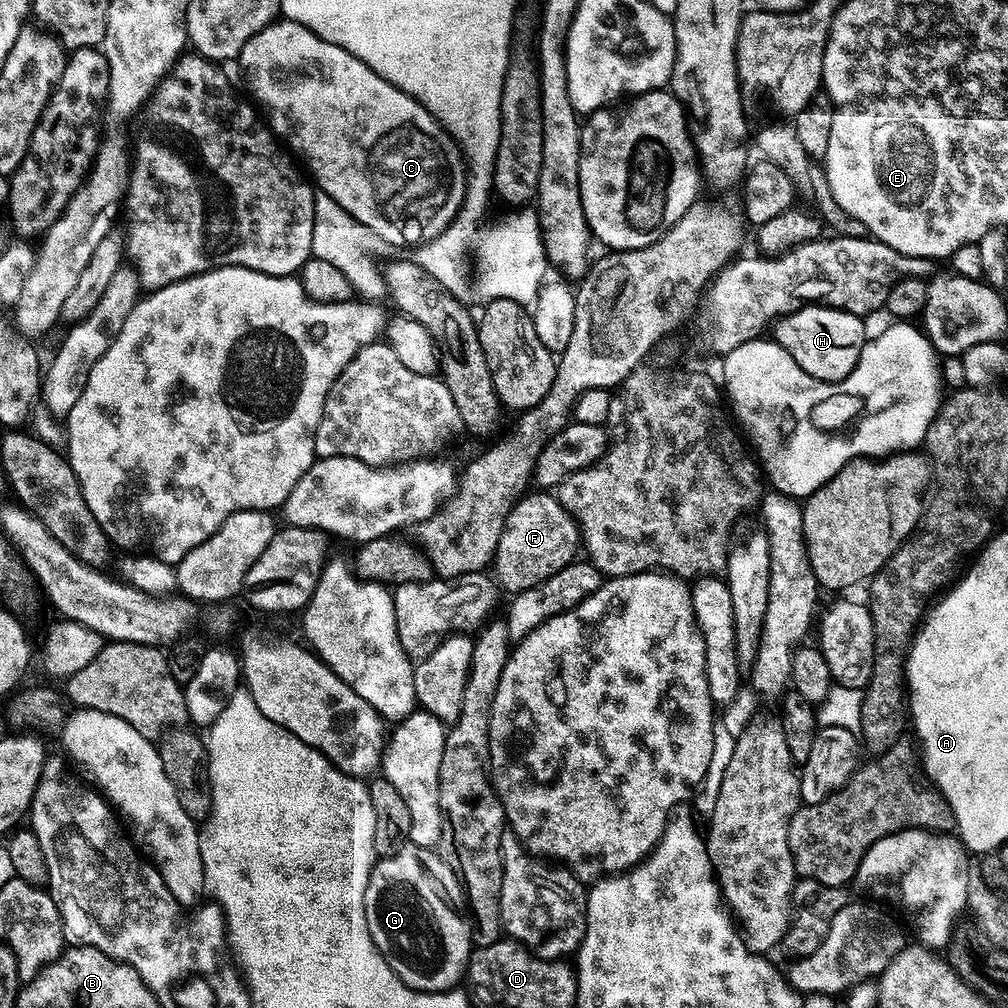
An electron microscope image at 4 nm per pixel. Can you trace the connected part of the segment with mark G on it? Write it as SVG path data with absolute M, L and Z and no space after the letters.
M405 850L394 856L377 859L366 888L366 926L374 946L378 946L394 974L398 974L406 986L419 992L446 992L455 989L460 979L465 979L468 959L474 951L472 925L463 911L460 913L458 909L450 908L439 882L415 856L417 853L411 851Z

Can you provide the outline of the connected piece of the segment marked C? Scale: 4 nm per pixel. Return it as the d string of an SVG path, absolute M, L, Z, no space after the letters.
M281 19L254 34L242 46L238 64L244 67L248 84L260 99L268 127L304 159L303 167L312 171L315 187L330 194L369 233L377 232L388 244L419 246L448 229L464 204L465 155L456 139L414 98L386 82L354 54L318 38L293 20Z

